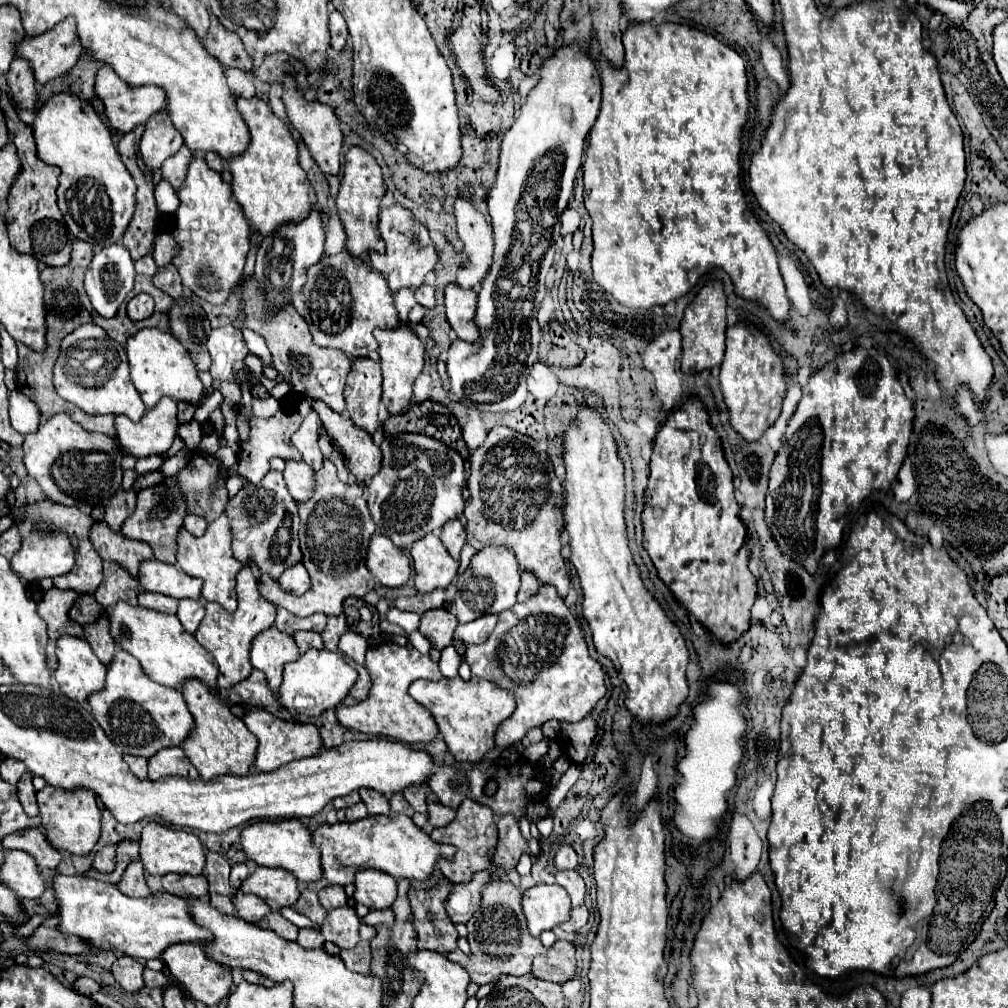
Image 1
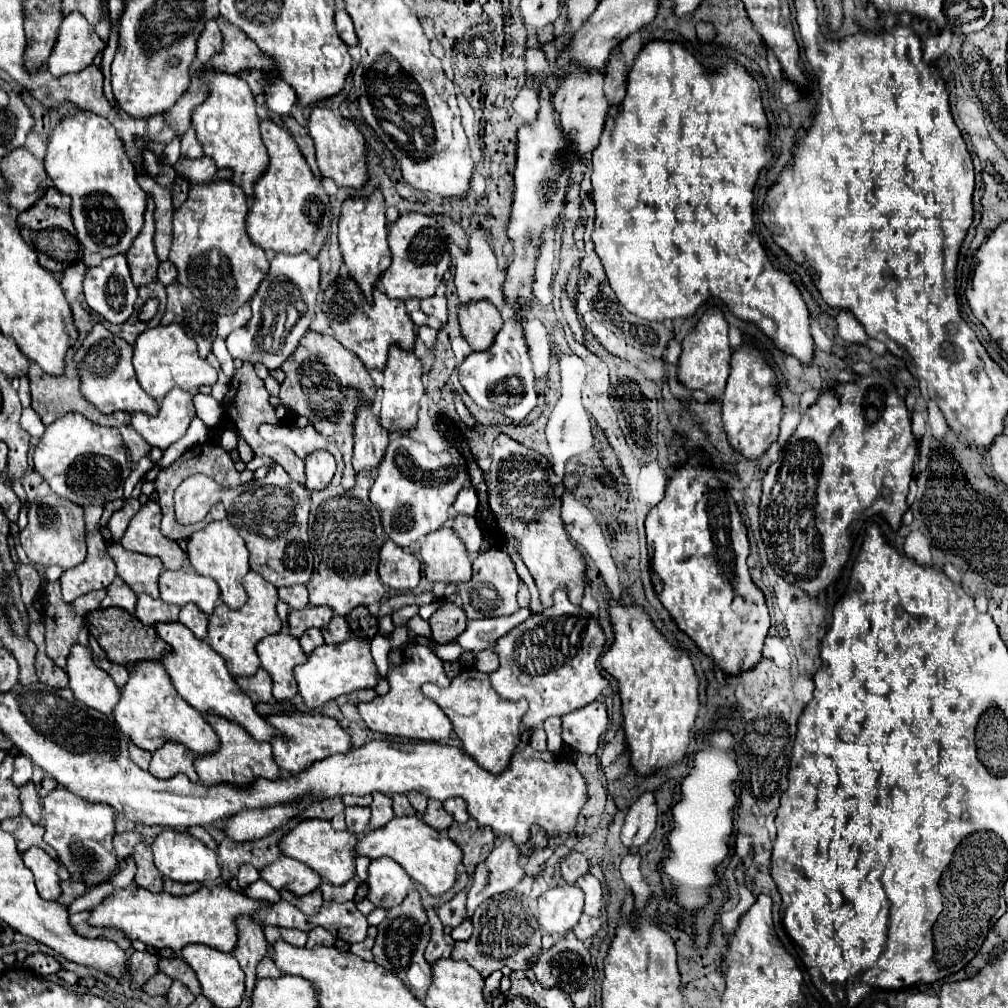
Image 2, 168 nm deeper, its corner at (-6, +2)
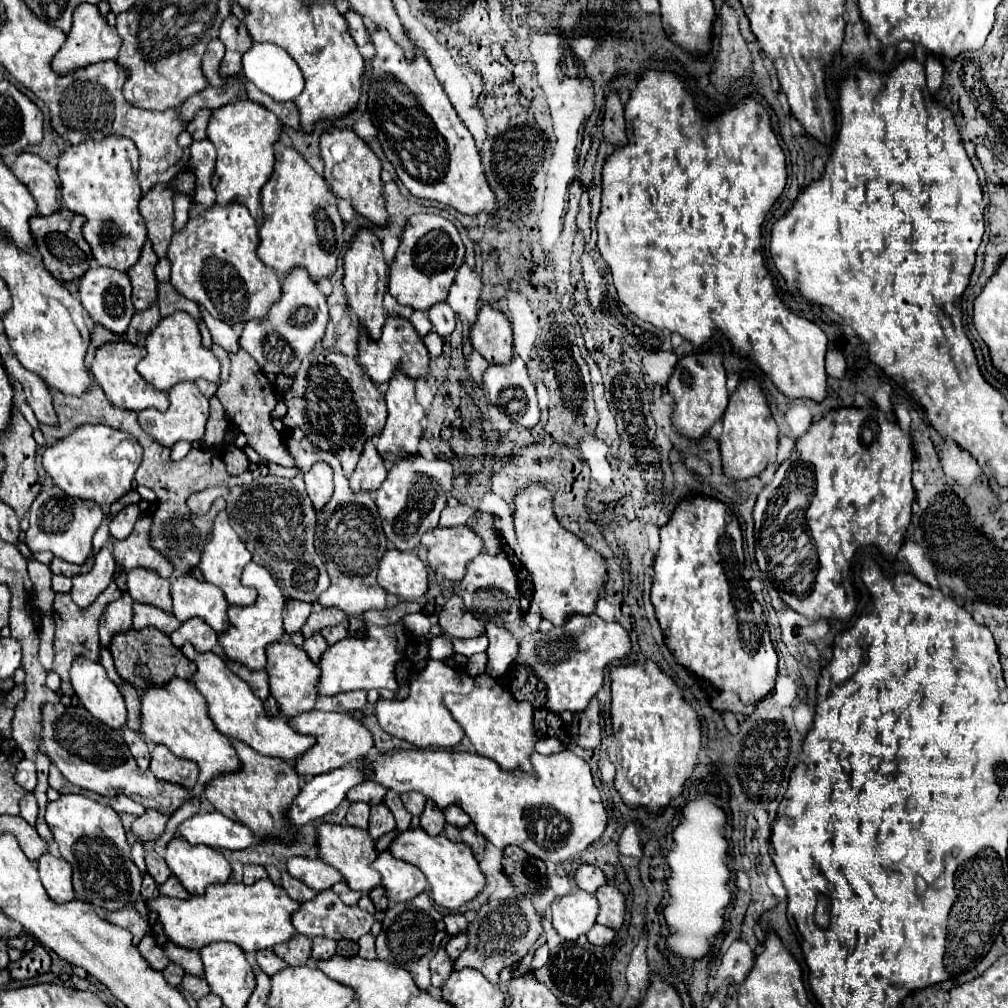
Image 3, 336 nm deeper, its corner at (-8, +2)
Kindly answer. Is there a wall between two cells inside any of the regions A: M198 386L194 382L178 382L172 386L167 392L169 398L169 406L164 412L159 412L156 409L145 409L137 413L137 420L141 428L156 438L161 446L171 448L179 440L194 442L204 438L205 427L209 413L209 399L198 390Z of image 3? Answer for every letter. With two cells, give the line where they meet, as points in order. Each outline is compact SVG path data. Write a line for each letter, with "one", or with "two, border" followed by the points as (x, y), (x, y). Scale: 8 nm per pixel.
A: one

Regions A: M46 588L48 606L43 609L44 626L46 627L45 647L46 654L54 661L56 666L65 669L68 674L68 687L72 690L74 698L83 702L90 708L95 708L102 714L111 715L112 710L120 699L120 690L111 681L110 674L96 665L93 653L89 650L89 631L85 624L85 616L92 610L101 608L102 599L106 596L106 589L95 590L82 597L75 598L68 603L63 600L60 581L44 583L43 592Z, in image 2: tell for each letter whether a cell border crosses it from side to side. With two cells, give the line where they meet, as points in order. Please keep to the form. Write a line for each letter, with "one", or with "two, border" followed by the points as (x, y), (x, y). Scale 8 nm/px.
A: two, border (88, 647), (82, 644), (74, 644), (67, 653), (65, 668)

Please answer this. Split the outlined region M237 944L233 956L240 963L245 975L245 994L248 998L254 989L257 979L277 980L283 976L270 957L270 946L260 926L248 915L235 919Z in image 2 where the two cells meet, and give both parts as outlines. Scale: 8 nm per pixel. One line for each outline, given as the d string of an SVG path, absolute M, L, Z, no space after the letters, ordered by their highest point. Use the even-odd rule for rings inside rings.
M240 915L235 919L237 930L237 944L233 956L240 963L240 968L245 975L245 994L248 998L254 989L256 966L265 956L270 956L270 946L267 937L260 926L248 915Z
M270 956L262 958L261 962L258 962L256 968L257 979L271 979L277 980L280 976L283 976L282 972L278 970L278 967L274 964Z

